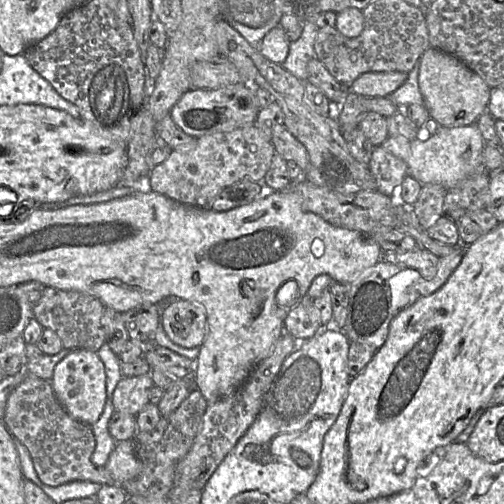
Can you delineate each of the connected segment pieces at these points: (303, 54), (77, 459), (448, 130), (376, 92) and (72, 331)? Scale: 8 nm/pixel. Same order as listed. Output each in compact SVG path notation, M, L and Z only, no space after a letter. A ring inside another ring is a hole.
M303 22L301 36L290 43L288 55L281 65L301 81L307 81L307 64L316 58L314 42L319 28L314 22Z
M27 376L9 395L4 424L15 439L18 439L29 451L34 469L39 479L46 485L59 486L71 481L90 481L101 485L114 485L113 477L103 466L93 464L91 457L96 447L92 425L73 418L57 399L51 381Z
M472 123L460 127L441 127L426 140L388 136L381 146L404 160L408 166L408 174L422 185L435 183L449 189L458 185L483 166L485 144L478 126L476 123Z
M401 71L366 72L346 88L364 97L387 97L399 88L407 77L408 73Z
M46 286L40 300L32 304L32 317L44 328L54 331L60 337L64 348L97 352L106 342L102 326L104 310L104 304L93 295Z

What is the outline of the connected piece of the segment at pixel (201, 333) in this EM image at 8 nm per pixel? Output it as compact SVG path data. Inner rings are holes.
M178 299L162 309L161 326L174 344L187 349L199 348L206 335L206 315L196 303Z

